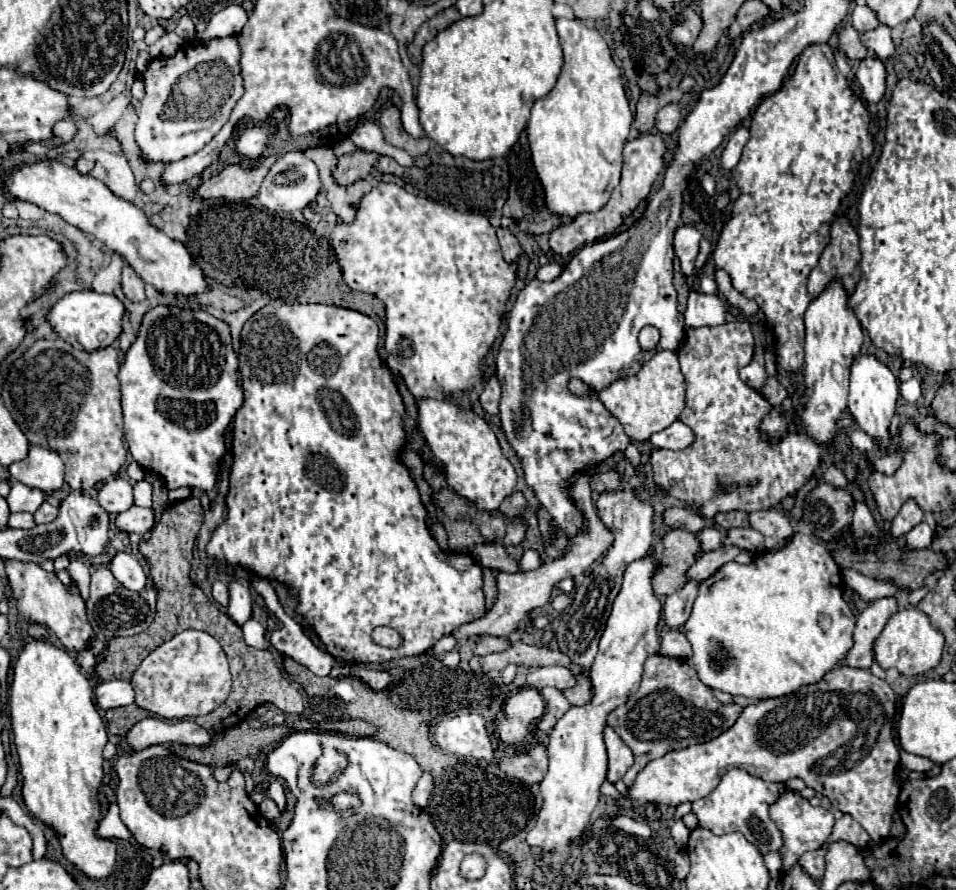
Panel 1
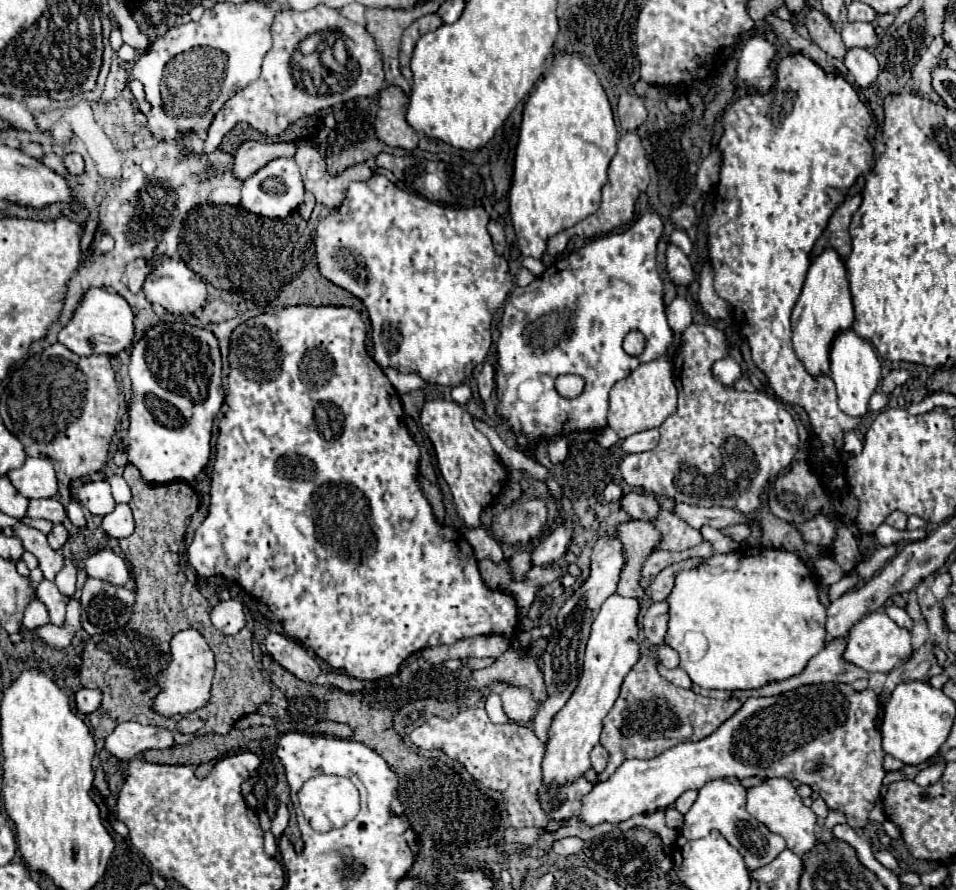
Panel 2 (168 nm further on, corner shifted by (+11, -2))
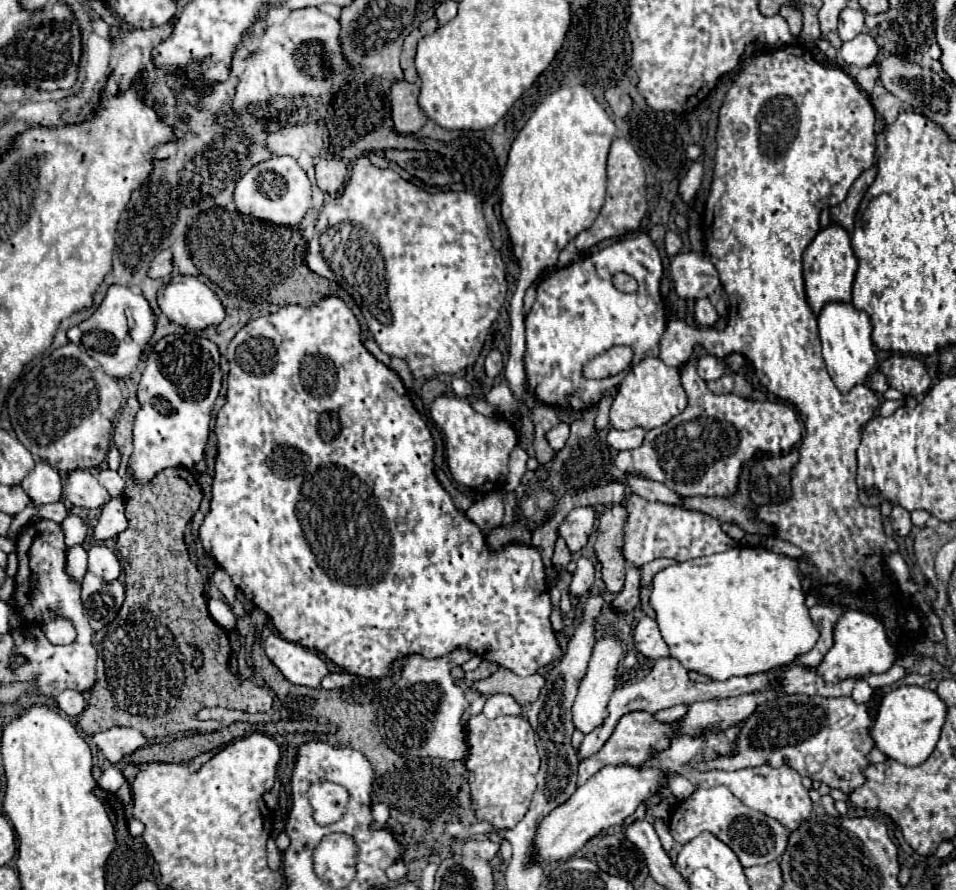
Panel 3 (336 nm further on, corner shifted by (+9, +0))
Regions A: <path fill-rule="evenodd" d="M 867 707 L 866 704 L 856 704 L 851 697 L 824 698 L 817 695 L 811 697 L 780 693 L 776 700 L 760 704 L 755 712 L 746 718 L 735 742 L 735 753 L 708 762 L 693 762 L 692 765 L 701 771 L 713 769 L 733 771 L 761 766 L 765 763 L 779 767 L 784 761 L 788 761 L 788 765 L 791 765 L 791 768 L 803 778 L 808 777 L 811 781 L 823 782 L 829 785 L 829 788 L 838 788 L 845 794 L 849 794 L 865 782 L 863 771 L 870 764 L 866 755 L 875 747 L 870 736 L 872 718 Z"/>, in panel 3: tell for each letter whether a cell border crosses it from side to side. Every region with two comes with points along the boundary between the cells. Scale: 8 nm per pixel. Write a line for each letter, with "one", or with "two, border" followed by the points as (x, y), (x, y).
A: one

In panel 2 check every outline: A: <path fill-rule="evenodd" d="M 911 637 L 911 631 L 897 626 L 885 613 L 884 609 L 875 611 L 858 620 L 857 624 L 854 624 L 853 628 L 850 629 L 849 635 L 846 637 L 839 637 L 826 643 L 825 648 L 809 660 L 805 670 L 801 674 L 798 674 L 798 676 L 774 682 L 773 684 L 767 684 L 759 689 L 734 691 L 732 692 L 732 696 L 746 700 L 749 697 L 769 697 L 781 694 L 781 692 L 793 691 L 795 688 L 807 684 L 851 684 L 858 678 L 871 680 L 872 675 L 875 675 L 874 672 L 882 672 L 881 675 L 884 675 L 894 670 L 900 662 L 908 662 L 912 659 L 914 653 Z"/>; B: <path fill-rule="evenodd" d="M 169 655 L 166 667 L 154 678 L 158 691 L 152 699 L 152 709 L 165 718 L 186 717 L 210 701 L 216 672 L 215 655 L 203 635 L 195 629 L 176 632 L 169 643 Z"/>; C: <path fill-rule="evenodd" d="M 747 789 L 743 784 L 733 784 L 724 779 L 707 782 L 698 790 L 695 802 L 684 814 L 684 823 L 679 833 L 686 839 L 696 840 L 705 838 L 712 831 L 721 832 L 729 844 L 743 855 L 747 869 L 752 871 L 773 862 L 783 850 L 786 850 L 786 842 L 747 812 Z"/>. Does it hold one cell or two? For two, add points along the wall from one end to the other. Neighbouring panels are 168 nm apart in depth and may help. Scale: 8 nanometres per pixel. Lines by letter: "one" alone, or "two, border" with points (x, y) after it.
A: two, border (846, 637), (842, 655), (848, 661), (862, 667), (871, 675)
B: one
C: one

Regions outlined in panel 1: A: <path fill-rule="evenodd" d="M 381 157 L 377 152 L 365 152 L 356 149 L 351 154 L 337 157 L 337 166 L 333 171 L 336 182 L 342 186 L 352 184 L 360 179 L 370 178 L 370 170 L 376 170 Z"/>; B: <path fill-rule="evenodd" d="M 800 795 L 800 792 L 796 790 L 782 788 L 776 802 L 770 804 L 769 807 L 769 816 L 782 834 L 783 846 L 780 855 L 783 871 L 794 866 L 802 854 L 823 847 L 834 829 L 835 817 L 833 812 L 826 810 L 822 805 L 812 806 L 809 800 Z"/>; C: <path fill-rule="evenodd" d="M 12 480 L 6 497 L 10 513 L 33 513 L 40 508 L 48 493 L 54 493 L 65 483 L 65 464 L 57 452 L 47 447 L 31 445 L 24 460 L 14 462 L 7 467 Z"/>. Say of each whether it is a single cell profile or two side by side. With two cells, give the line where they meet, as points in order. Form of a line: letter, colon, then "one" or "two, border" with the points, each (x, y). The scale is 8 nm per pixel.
A: one
B: one
C: two, border (12, 480), (21, 481), (25, 485), (41, 489), (46, 494)

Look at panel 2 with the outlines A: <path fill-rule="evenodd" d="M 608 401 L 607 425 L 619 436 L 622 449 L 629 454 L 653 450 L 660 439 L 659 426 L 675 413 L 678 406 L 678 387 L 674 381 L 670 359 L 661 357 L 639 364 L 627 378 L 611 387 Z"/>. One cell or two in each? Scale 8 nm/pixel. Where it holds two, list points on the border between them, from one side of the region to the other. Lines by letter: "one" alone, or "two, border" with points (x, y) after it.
A: two, border (657, 429), (653, 427), (637, 431), (621, 441)

